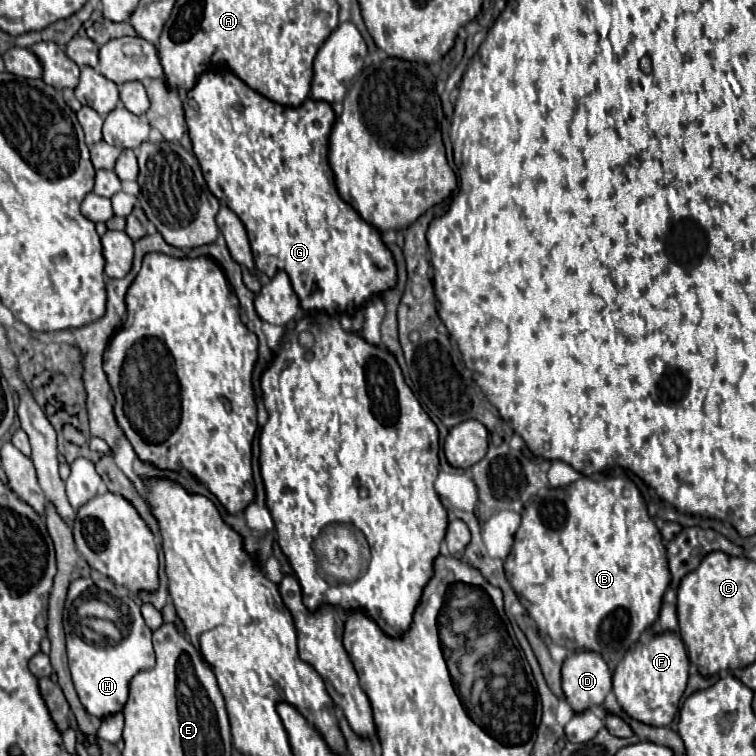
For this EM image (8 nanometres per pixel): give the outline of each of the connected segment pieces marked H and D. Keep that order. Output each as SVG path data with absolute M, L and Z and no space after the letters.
M79 578L75 582L71 582L69 592L67 592L67 602L65 602L65 638L67 638L67 656L69 656L69 670L71 670L71 678L75 684L75 690L81 698L81 704L85 706L85 710L97 718L105 718L109 714L121 712L127 698L129 698L129 686L135 674L139 674L141 670L151 670L155 666L155 652L153 652L153 644L151 644L151 630L145 626L145 620L139 612L139 606L123 592L123 602L129 608L129 628L123 630L123 638L115 644L93 644L93 642L85 642L85 638L81 638L79 634L73 632L73 626L69 622L69 608L73 606L73 602L87 590L91 590L93 586L97 586L97 582L93 578Z
M573 652L563 662L563 692L573 712L601 706L611 692L611 668L601 654Z

